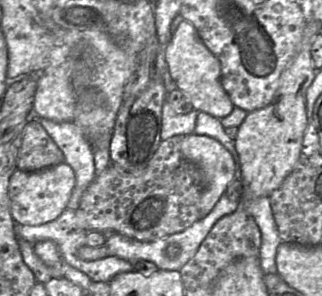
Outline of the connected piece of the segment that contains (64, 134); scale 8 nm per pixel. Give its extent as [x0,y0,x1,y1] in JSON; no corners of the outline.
[32,114,96,210]

